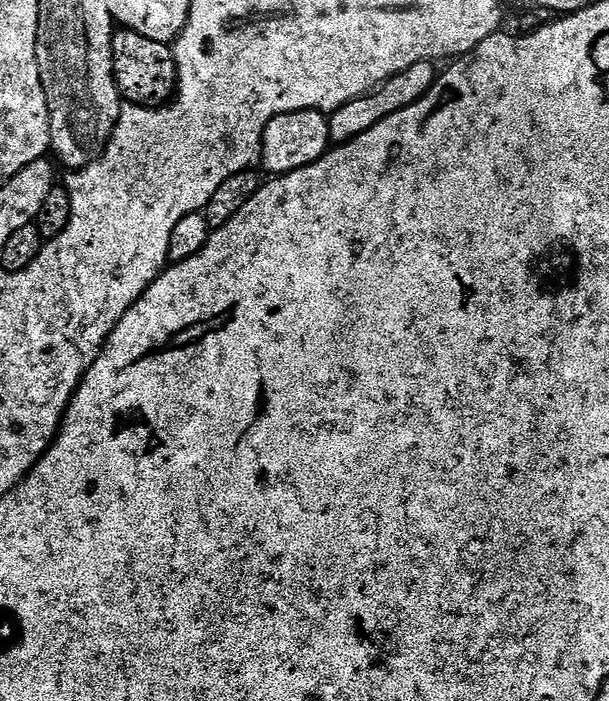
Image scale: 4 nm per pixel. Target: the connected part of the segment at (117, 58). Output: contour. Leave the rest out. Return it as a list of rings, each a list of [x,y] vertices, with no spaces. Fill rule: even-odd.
[[[120,28],[112,34],[112,61],[114,62],[114,78],[121,97],[127,103],[138,104],[141,108],[159,108],[171,101],[176,95],[176,59],[169,45],[154,42],[150,38],[142,38],[142,34],[131,32],[129,28]]]

